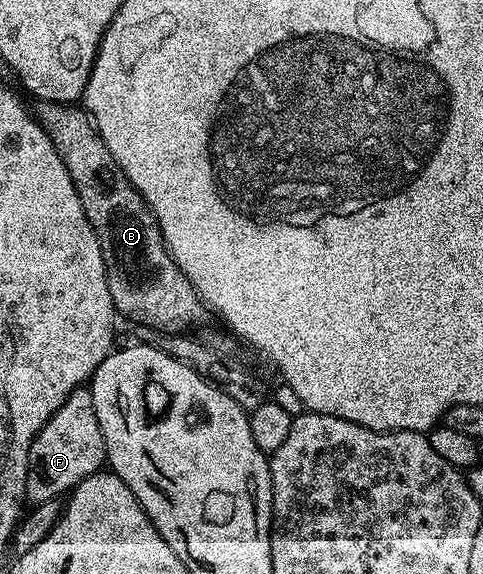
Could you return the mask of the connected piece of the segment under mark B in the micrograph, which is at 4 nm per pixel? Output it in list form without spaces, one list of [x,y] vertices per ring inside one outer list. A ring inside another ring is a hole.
[[[45,101],[38,107],[37,116],[43,130],[49,135],[53,147],[57,147],[57,155],[61,155],[73,179],[73,187],[77,187],[81,207],[85,207],[85,215],[95,229],[97,243],[101,243],[107,264],[109,295],[115,300],[116,314],[123,316],[124,313],[139,325],[165,333],[195,331],[191,329],[209,317],[209,310],[193,283],[187,281],[187,276],[171,257],[159,224],[145,203],[144,194],[117,172],[94,121],[74,104]]]

